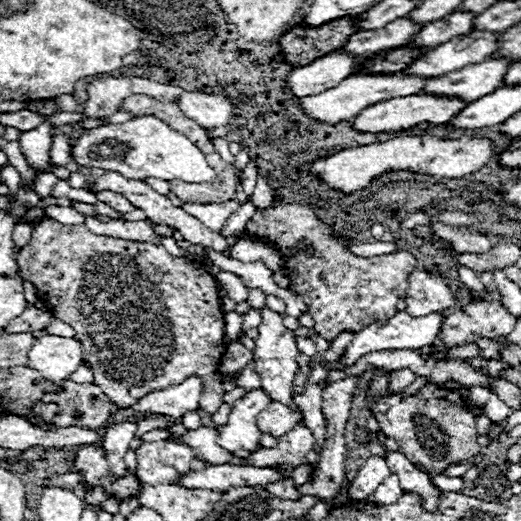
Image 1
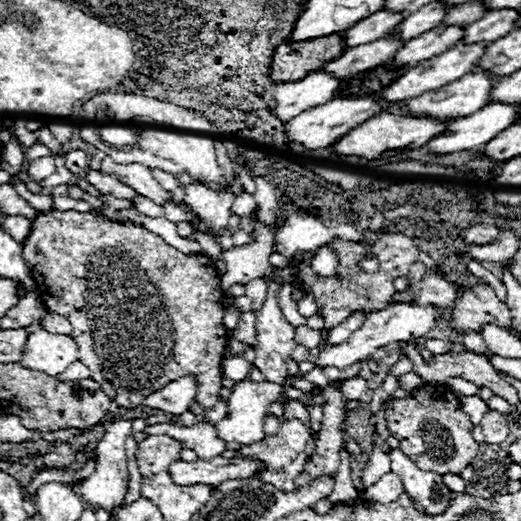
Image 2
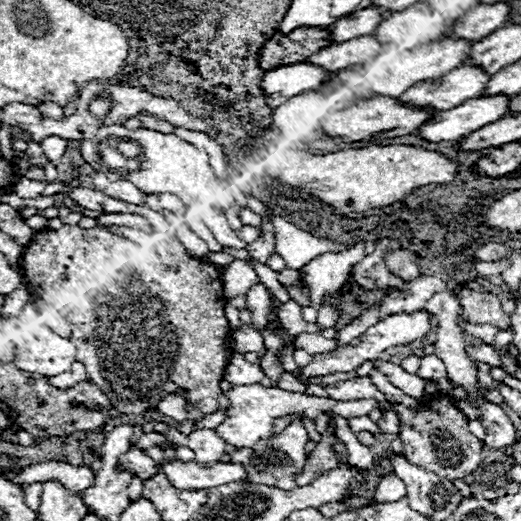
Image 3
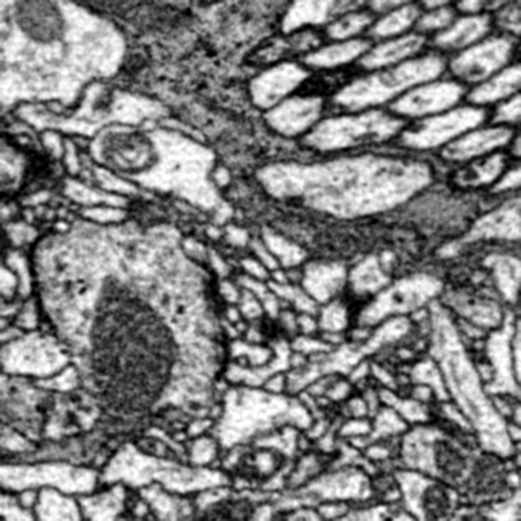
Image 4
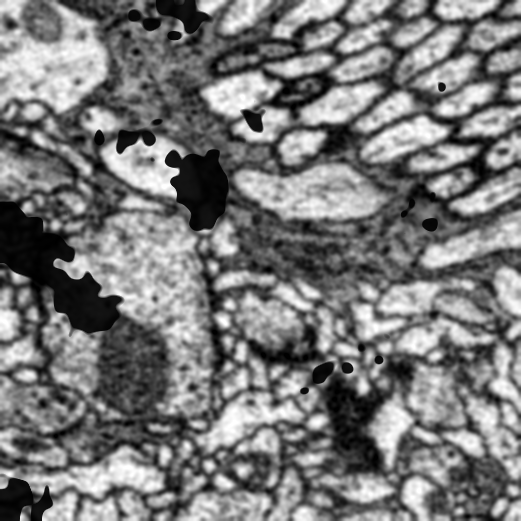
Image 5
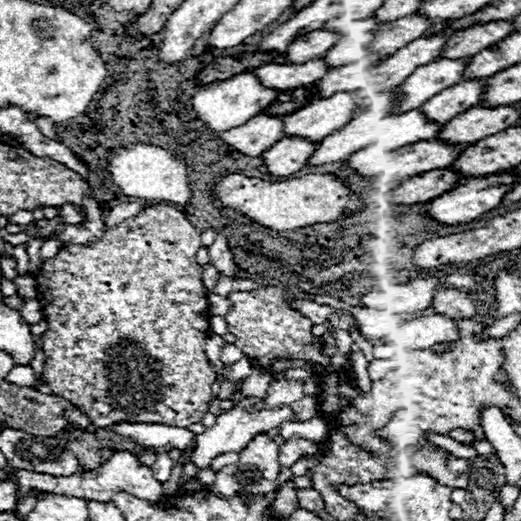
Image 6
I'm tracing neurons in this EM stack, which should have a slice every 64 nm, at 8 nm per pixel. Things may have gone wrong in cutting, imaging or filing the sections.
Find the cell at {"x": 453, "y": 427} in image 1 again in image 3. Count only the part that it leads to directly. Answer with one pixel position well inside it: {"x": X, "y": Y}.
{"x": 438, "y": 439}

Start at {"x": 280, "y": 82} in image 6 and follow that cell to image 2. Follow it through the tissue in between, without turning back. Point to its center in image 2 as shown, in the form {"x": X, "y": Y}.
{"x": 351, "y": 63}

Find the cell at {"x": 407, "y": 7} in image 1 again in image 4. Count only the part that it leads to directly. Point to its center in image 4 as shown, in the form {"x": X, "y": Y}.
{"x": 343, "y": 30}

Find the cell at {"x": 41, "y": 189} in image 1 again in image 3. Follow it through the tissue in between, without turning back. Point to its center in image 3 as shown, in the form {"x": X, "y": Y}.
{"x": 26, "y": 189}

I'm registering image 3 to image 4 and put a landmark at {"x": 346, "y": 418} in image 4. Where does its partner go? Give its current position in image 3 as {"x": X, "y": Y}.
{"x": 350, "y": 415}

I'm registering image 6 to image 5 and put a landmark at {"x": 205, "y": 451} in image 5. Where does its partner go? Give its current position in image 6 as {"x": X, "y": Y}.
{"x": 206, "y": 456}

